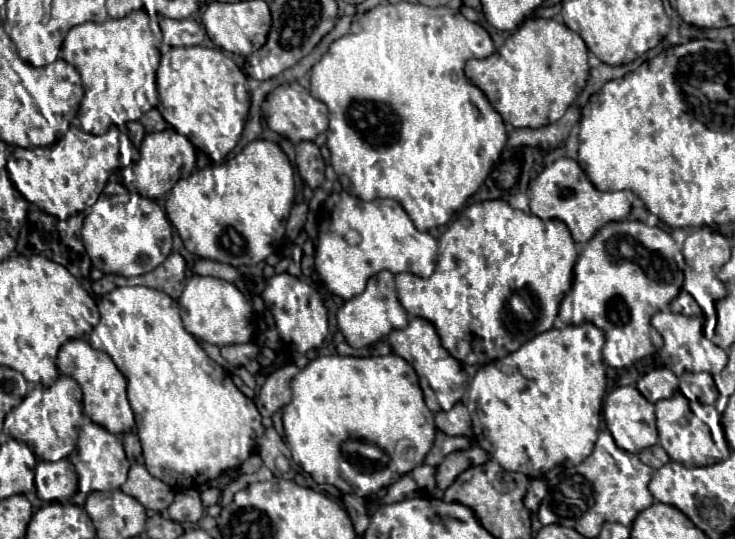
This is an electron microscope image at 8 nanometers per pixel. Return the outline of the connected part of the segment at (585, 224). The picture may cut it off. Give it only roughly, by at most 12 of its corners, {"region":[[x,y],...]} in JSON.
{"region":[[560,157],[529,183],[530,211],[576,243],[622,221],[632,191],[600,193]]}

